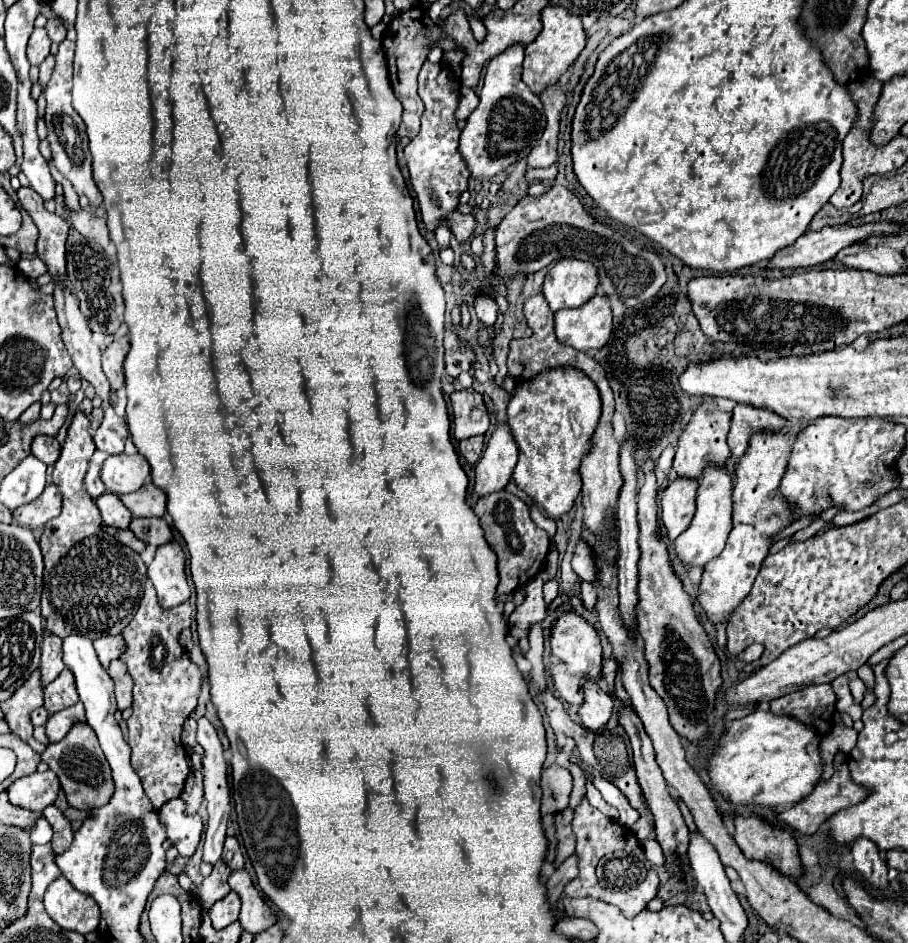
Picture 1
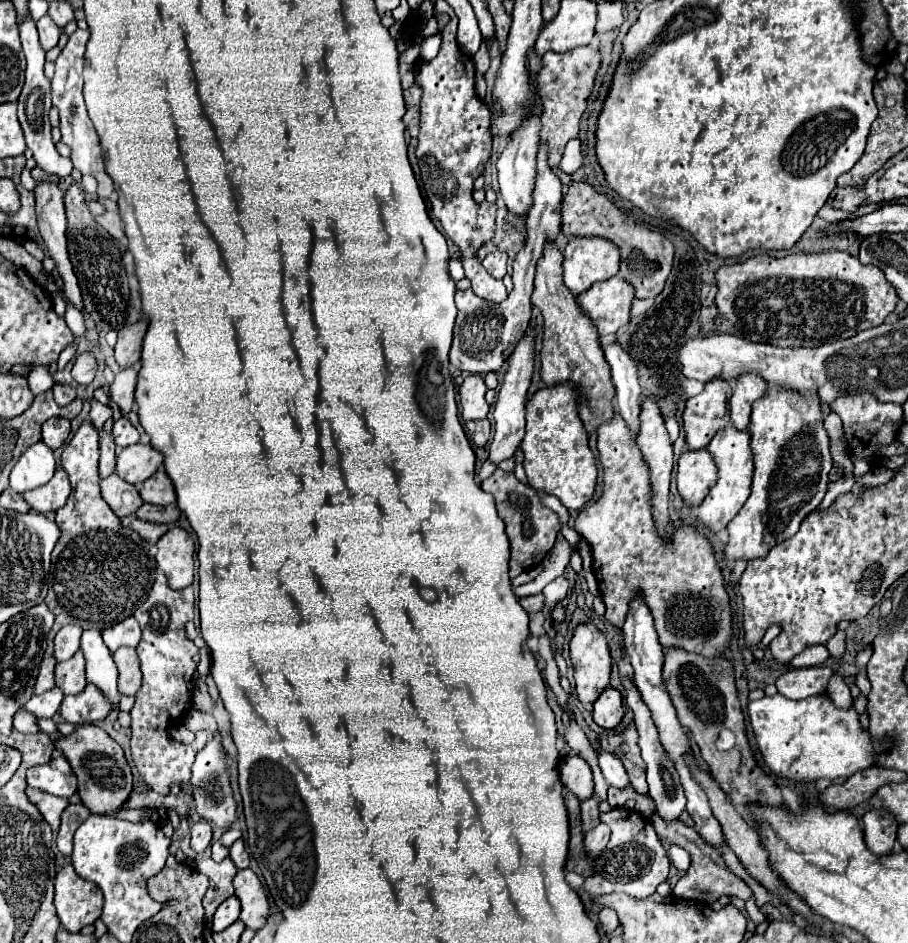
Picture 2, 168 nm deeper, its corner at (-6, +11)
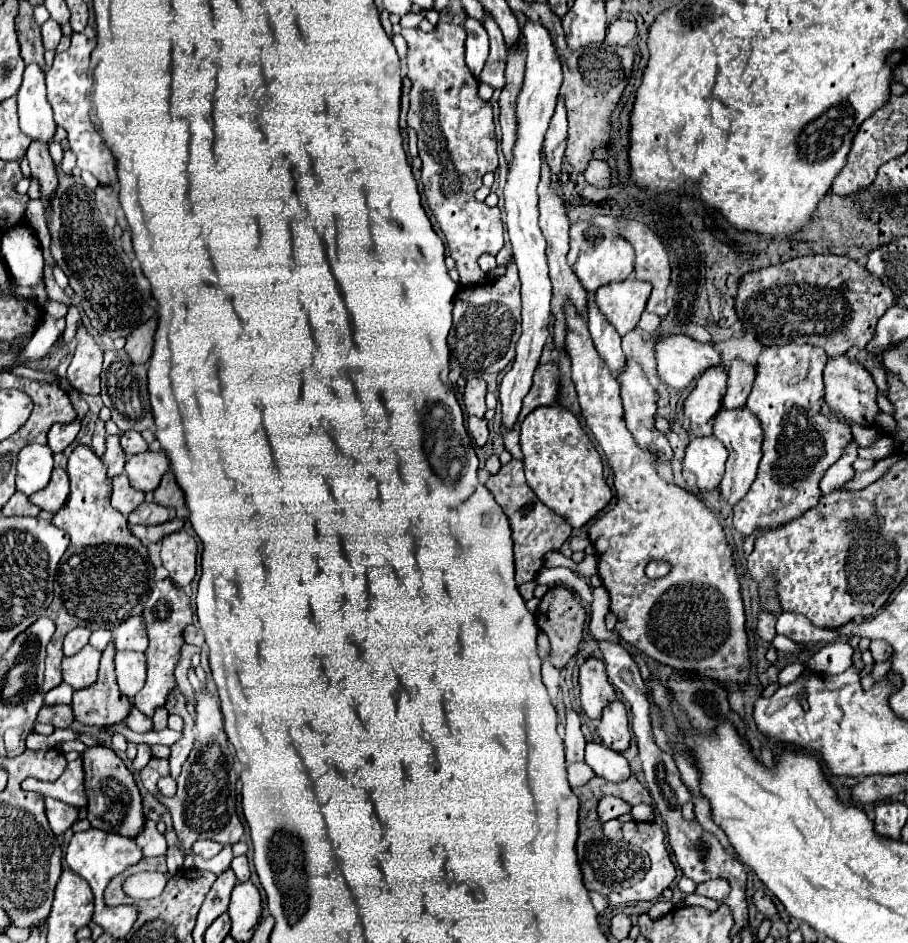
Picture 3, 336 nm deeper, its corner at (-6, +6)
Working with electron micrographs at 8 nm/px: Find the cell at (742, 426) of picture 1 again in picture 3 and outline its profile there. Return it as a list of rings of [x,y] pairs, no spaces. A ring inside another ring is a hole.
[[[734,360],[728,368],[728,392],[724,396],[726,408],[742,408],[748,400],[748,394],[752,390],[756,368],[752,362],[746,360]]]

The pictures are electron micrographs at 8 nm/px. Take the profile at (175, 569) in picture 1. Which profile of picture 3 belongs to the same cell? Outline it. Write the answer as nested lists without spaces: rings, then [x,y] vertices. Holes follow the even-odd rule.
[[[184,530],[162,538],[162,566],[170,572],[172,582],[178,586],[188,586],[196,576],[196,540]]]

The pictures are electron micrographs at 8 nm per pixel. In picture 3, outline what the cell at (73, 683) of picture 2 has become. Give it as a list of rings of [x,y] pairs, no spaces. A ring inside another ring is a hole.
[[[84,646],[78,654],[66,656],[62,660],[62,674],[64,682],[70,684],[74,690],[92,686],[98,678],[98,666],[100,666],[100,652],[92,646]]]

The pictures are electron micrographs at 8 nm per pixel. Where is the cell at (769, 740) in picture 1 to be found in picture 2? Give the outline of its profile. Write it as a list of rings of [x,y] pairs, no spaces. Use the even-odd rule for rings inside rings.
[[[776,693],[760,701],[750,701],[748,715],[762,761],[774,775],[796,783],[850,777],[858,769],[870,767],[872,755],[886,747],[884,743],[870,741],[854,709],[844,711],[834,707],[828,695],[792,701]]]

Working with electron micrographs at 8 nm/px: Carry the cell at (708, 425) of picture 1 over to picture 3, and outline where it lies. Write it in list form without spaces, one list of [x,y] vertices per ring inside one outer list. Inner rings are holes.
[[[724,364],[704,370],[700,380],[696,380],[694,390],[684,402],[684,430],[690,436],[712,434],[714,416],[722,408],[722,398],[726,394],[726,368]]]

